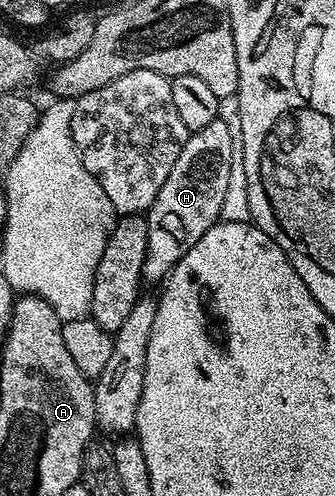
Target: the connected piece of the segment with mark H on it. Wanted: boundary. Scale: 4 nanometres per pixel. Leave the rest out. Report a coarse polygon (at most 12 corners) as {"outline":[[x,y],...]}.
{"outline":[[236,132],[189,133],[145,213],[148,253],[219,223]]}

